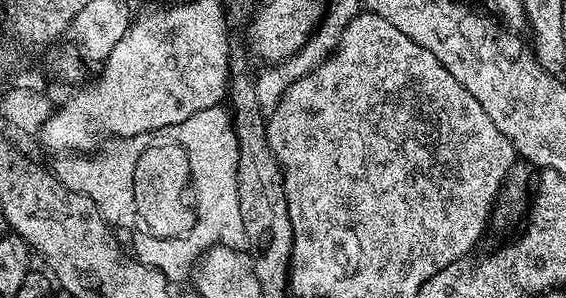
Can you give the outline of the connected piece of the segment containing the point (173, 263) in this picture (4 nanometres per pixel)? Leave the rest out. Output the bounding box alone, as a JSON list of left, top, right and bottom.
[56,105,246,281]

